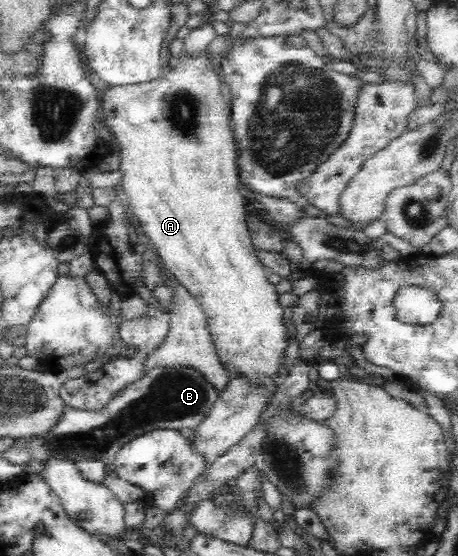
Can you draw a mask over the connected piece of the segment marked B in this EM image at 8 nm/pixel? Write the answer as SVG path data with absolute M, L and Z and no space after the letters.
M166 366L146 370L142 378L130 381L121 389L118 389L112 398L101 409L79 409L72 405L64 405L60 416L57 418L54 426L40 436L25 437L26 452L32 460L48 462L55 458L56 460L67 460L67 462L76 462L77 459L86 458L88 460L97 460L103 466L110 466L115 461L117 452L128 444L130 440L143 436L145 433L160 428L168 428L180 431L182 429L191 429L198 426L204 415L212 408L212 404L217 401L219 396L218 389L210 383L205 374L195 368L186 366Z

